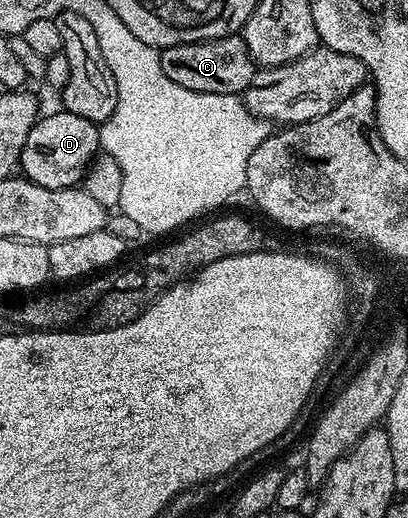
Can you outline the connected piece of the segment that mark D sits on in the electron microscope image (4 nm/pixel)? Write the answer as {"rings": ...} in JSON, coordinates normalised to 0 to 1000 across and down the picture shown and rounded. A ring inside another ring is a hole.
{"rings":[[[154,208],[140,212],[140,220],[110,218],[83,239],[74,263],[64,263],[47,326],[56,342],[103,363],[194,361],[216,322],[248,295],[245,243],[211,232],[211,224],[181,224]]]}

